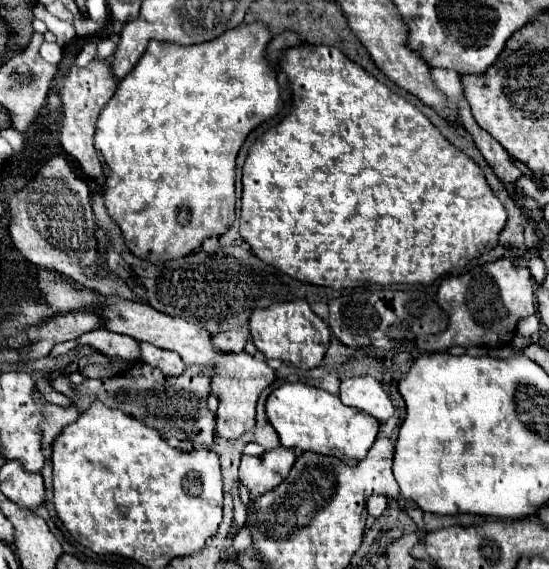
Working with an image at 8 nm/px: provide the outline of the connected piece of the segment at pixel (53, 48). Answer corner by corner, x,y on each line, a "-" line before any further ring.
44,42
40,48
40,54
44,60
49,63
58,65
63,57
63,50
56,42

